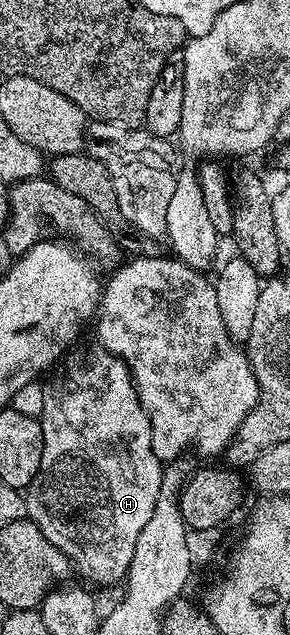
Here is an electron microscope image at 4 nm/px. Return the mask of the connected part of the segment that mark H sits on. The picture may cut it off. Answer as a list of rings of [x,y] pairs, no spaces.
[[[93,343],[87,349],[74,347],[65,354],[61,362],[60,370],[62,374],[55,379],[46,389],[44,399],[44,411],[41,415],[42,434],[44,435],[44,455],[40,459],[40,471],[32,479],[29,489],[25,490],[26,517],[36,522],[40,531],[44,531],[44,539],[52,543],[68,558],[75,570],[78,569],[90,581],[95,581],[98,585],[114,585],[125,578],[129,571],[129,564],[132,563],[132,555],[136,549],[136,541],[140,536],[140,531],[148,524],[153,511],[156,508],[156,499],[160,495],[160,483],[162,482],[163,462],[158,460],[152,447],[152,427],[148,415],[142,410],[142,404],[138,398],[138,389],[134,385],[134,377],[130,374],[130,368],[122,358],[103,349],[101,344]]]

